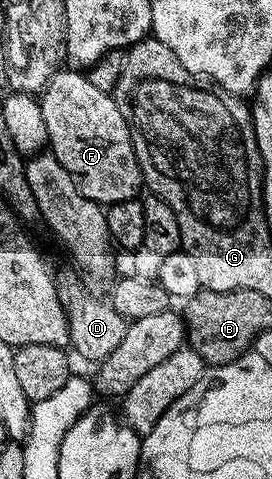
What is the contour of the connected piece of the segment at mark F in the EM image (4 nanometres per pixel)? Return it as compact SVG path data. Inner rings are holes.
M59 69L46 82L46 88L40 92L40 102L44 121L47 122L49 150L68 169L68 173L84 193L84 197L99 205L109 205L116 201L128 201L139 194L143 186L142 170L138 168L138 158L134 152L134 142L130 139L130 127L120 113L113 94L96 89L92 81L81 70Z

